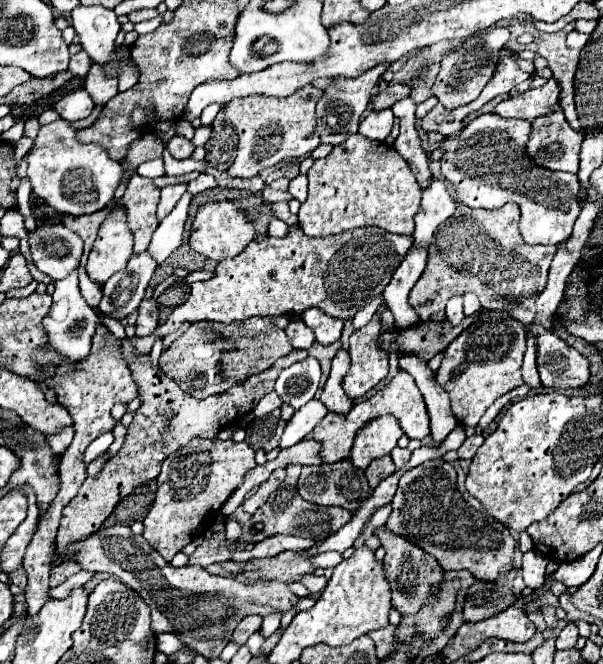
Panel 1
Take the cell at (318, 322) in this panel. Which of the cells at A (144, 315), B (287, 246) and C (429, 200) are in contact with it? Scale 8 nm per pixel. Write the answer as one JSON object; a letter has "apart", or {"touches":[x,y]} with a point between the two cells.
{"A":"apart","B":{"touches":[321,311]},"C":"apart"}

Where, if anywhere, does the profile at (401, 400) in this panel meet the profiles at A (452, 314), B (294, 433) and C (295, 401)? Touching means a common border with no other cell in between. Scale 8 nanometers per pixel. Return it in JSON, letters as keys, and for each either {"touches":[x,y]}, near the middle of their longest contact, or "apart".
{"A":"apart","B":{"touches":[320,421]},"C":"apart"}

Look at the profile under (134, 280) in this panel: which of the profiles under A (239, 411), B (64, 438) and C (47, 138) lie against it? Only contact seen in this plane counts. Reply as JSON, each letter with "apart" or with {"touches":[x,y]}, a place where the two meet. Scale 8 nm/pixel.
{"A":"apart","B":"apart","C":"apart"}

